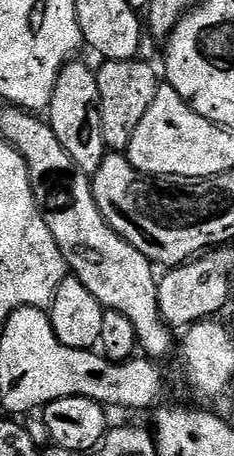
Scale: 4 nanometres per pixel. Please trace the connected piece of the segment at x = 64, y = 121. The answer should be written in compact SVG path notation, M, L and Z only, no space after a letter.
M72 61L61 69L53 89L49 122L53 133L57 133L57 141L65 145L65 153L73 157L73 161L85 174L92 176L101 165L104 155L108 154L108 150L103 140L97 77L92 68L89 69L85 64L79 62Z

